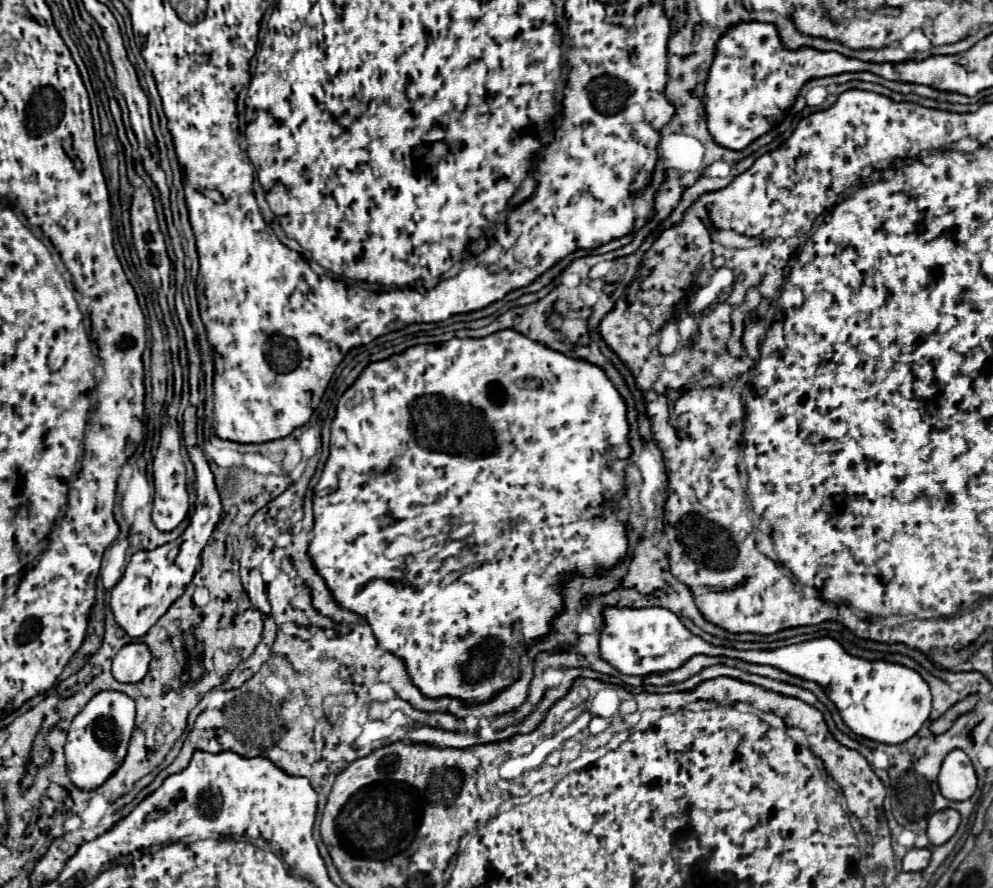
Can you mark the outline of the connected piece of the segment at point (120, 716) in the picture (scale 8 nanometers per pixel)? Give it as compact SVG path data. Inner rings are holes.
M100 691L92 701L74 717L66 741L66 767L70 781L84 791L98 789L110 775L116 773L128 753L130 735L134 731L136 707L134 701L118 691Z

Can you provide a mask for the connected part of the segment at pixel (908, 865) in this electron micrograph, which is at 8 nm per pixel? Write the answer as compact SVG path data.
M910 849L902 861L904 871L922 871L930 863L930 851L928 849Z

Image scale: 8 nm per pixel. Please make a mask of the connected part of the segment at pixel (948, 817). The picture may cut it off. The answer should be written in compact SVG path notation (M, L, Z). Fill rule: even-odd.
M942 809L934 813L928 821L928 839L932 845L944 845L958 829L960 813L954 809Z

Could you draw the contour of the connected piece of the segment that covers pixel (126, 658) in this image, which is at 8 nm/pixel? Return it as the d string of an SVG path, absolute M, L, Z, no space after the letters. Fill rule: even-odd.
M128 643L114 657L112 675L120 683L138 683L144 679L150 659L150 649L144 643Z

